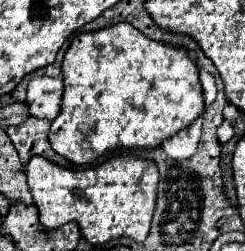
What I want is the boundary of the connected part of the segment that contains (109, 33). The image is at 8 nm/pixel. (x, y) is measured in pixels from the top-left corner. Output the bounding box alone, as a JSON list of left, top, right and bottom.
[48,24,204,164]

